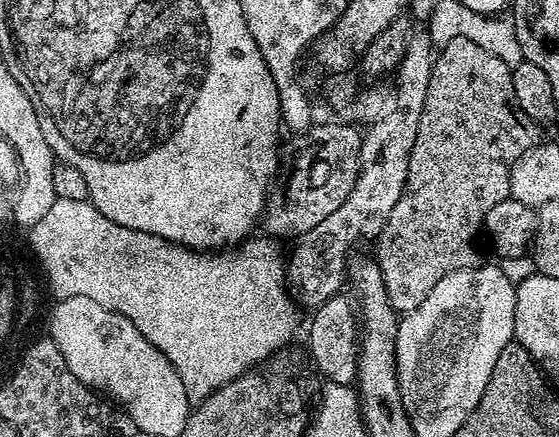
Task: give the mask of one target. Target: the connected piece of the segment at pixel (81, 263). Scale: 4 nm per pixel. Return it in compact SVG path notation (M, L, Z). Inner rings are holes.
M59 199L54 200L51 210L47 210L47 214L43 214L43 218L39 218L39 222L35 222L27 232L27 244L32 251L32 255L39 258L41 271L47 281L48 291L53 291L57 300L82 296L83 298L91 298L91 302L99 302L99 306L103 306L107 310L123 314L123 318L131 321L139 330L139 334L143 334L143 338L147 338L147 342L151 342L151 346L158 348L171 362L171 366L175 366L175 370L183 382L183 390L189 396L190 401L193 402L205 400L212 392L222 388L224 384L230 384L232 380L237 380L245 372L254 369L262 362L268 361L270 357L278 353L275 351L283 347L292 338L293 331L297 328L297 311L299 311L299 308L287 287L287 260L283 255L283 248L281 252L280 246L277 245L280 243L273 238L253 239L246 239L228 250L184 248L182 244L174 244L171 240L164 240L146 232L136 232L127 226L119 226L115 222L103 218L103 214L99 214L99 210L95 210L95 206L88 200L67 202Z

